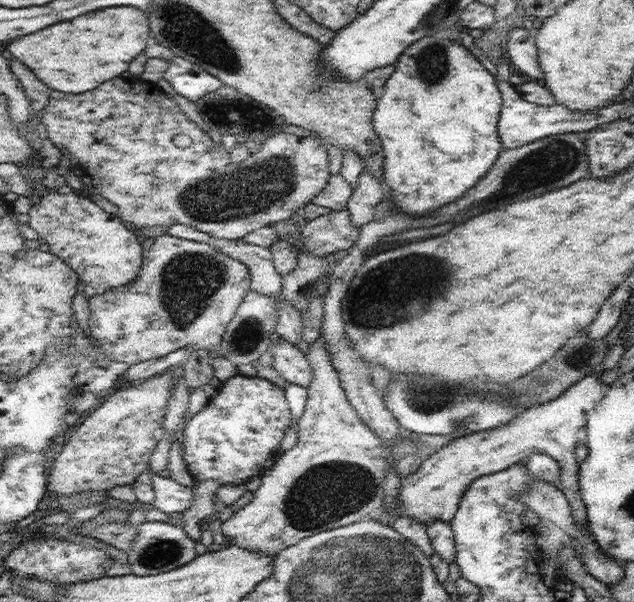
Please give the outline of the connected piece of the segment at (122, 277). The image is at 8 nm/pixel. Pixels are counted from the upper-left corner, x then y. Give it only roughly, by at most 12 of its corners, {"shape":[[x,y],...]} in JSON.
{"shape":[[51,190],[28,224],[86,298],[139,276],[142,242],[81,192]]}

